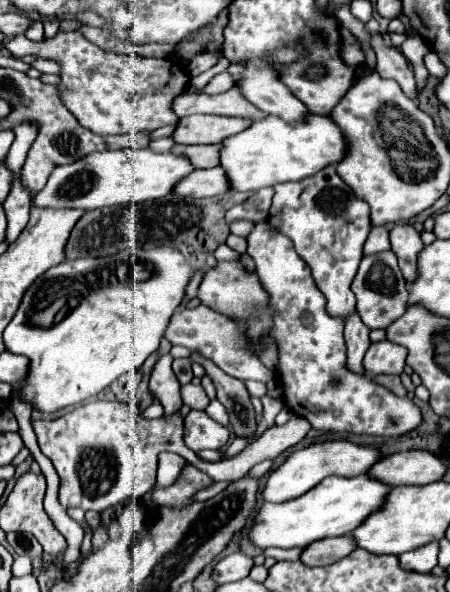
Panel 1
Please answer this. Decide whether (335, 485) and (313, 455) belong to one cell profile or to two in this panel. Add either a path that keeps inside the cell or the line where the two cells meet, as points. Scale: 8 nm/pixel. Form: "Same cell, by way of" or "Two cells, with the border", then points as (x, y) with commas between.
Two cells, with the border (265, 501), (276, 504), (286, 503), (303, 496), (306, 492), (320, 484), (322, 480), (330, 476), (354, 477), (358, 474), (368, 473)

